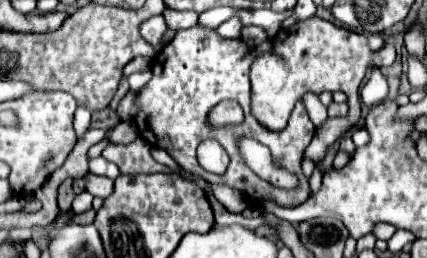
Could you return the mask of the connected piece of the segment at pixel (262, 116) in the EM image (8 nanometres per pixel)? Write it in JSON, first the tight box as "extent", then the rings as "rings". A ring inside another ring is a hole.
{"extent":[250,16,394,162],"rings":[[[318,16],[302,20],[294,26],[288,40],[274,40],[272,50],[260,54],[254,60],[252,70],[250,70],[252,112],[254,112],[256,120],[260,124],[264,124],[266,128],[282,130],[286,126],[286,118],[290,116],[296,100],[302,98],[306,92],[314,92],[314,94],[320,94],[324,90],[344,92],[348,96],[348,106],[350,106],[348,116],[336,121],[335,118],[328,117],[326,122],[316,129],[310,145],[304,152],[304,157],[310,158],[312,162],[320,162],[324,158],[326,150],[346,130],[350,130],[358,122],[358,118],[360,118],[358,86],[370,68],[374,68],[374,66],[382,68],[382,66],[392,64],[394,58],[390,52],[392,52],[392,46],[388,46],[388,44],[384,44],[378,52],[372,52],[368,48],[366,36],[360,36],[346,28],[334,26],[332,22],[326,22]],[[278,70],[280,70],[280,74],[278,74]]]}

